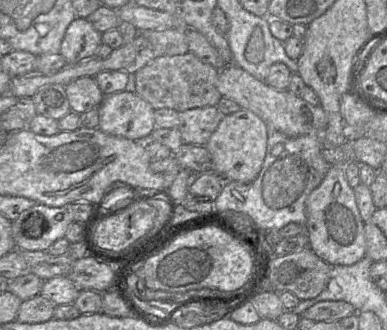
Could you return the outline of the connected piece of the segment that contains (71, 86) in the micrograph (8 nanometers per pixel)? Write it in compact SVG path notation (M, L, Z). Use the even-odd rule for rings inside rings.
M84 76L65 85L70 109L79 115L95 107L99 107L104 94L97 85L94 77Z

